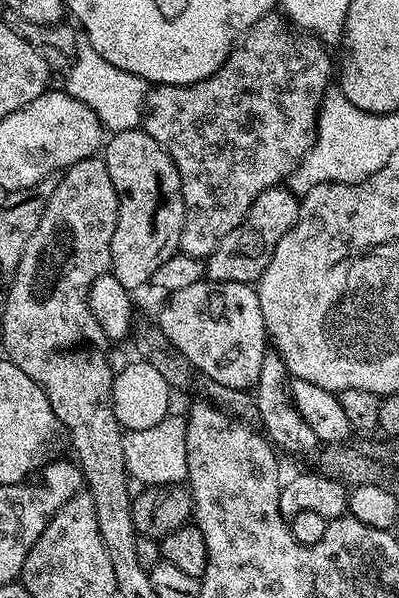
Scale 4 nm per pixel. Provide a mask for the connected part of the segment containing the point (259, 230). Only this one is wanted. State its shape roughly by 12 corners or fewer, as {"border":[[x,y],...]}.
{"border":[[284,185],[255,196],[207,259],[210,282],[256,283],[299,220]]}

